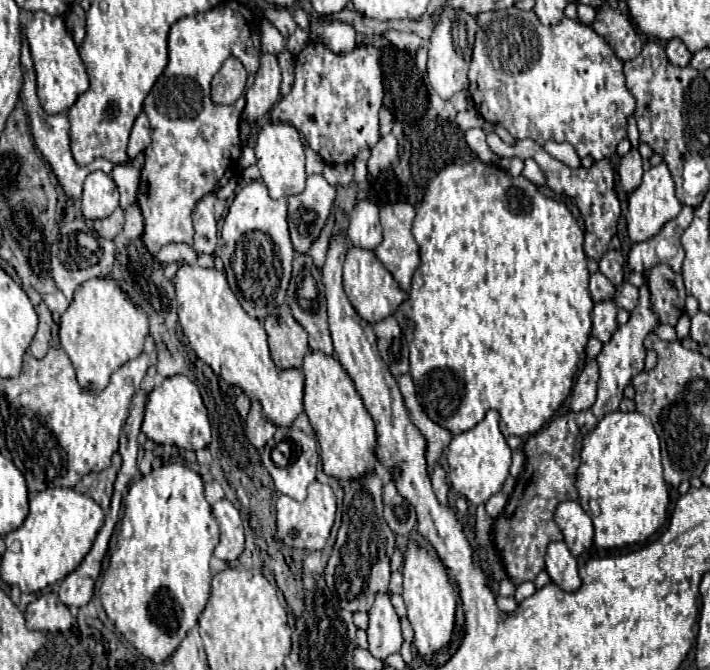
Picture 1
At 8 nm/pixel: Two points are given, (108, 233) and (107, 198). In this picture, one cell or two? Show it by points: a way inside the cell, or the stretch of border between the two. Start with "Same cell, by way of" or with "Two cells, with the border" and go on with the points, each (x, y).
Two cells, with the border (92, 222), (97, 219), (104, 219), (105, 217), (109, 217), (109, 215), (113, 213), (113, 211), (115, 211), (117, 207), (120, 206)

